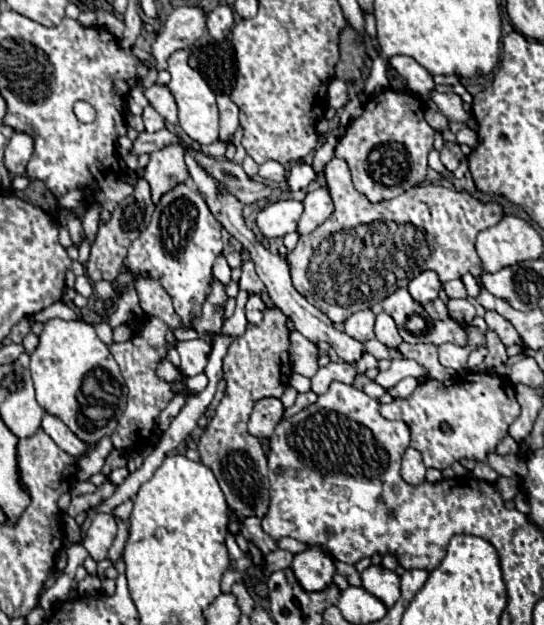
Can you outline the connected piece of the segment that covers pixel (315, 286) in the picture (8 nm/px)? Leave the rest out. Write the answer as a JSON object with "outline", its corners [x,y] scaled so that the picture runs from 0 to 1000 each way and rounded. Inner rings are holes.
{"outline":[[[610,253],[599,262],[596,298],[614,320],[614,339],[588,365],[551,378],[540,403],[529,406],[529,422],[544,464],[610,515],[632,515],[651,499],[684,493],[732,461],[746,461],[757,448],[757,435],[772,438],[779,432],[798,432],[809,451],[846,445],[857,435],[871,442],[871,432],[886,432],[871,397],[875,374],[915,358],[926,346],[912,323],[886,326],[864,310],[798,294],[772,294],[724,320],[684,326],[647,298],[640,262],[625,253]],[[658,358],[706,362],[710,400],[691,400],[702,403],[702,410],[691,410],[688,416],[643,416],[640,410],[618,406],[614,378],[636,365],[658,365]]]}

